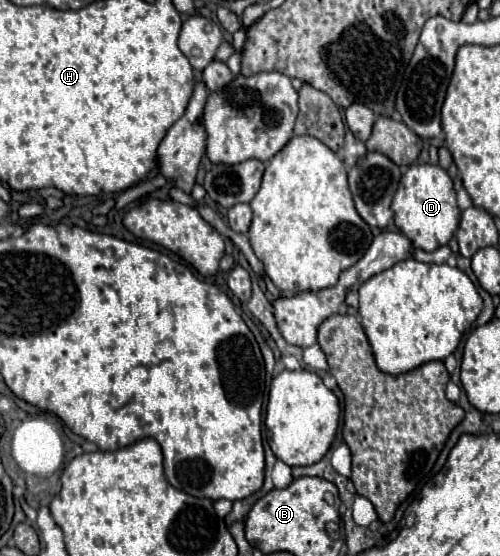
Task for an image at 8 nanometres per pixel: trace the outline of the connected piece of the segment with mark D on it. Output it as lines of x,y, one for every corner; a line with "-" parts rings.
413,163
401,177
397,193
393,197
391,209
395,213
395,227
413,243
413,247
423,251
435,251
441,245
447,245
455,235
459,225
459,209
455,201
453,183
445,169
439,165
419,165

